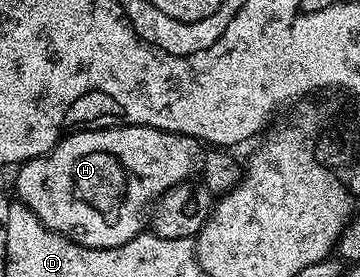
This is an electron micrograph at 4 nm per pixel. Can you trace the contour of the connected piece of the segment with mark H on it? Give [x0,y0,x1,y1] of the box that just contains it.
[16,125,199,248]

